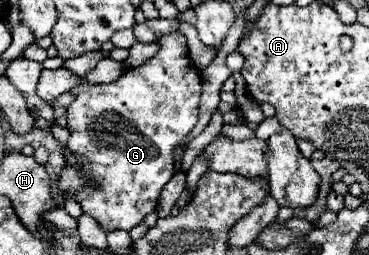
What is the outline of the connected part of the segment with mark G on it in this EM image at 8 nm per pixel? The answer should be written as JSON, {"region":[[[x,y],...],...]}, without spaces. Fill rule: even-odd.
{"region":[[[172,32],[162,36],[158,54],[138,68],[128,68],[116,82],[76,86],[74,102],[68,106],[70,140],[66,148],[82,166],[82,180],[58,180],[62,198],[74,196],[84,214],[92,216],[108,234],[112,230],[130,230],[156,210],[164,184],[174,176],[174,148],[190,134],[198,122],[198,104],[202,94],[200,72],[188,58],[184,34]]]}

